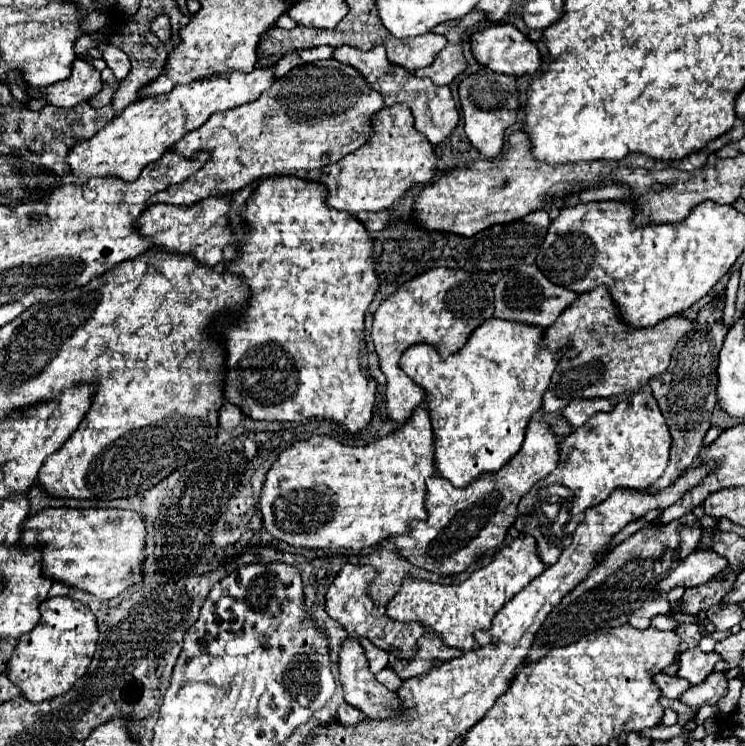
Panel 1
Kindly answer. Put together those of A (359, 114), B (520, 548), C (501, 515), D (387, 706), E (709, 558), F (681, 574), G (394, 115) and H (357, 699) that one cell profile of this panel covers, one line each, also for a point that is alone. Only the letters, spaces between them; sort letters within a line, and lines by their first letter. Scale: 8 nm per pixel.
A
B
C
D H
E F
G

